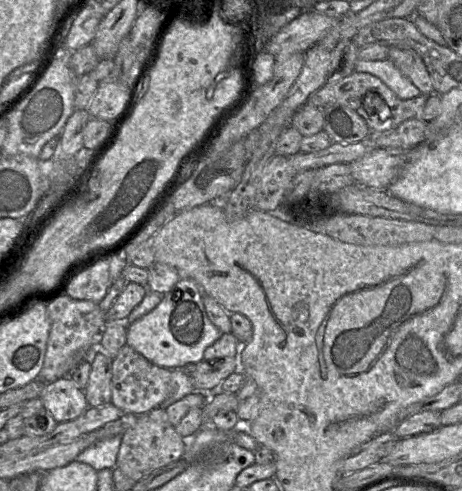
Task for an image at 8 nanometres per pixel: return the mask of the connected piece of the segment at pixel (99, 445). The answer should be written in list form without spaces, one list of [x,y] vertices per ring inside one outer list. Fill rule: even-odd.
[[[116,435],[98,441],[83,450],[76,457],[76,461],[90,465],[97,472],[102,469],[114,469],[116,467],[121,439],[122,435]]]

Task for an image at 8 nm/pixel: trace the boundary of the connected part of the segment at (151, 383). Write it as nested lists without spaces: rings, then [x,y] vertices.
[[[127,344],[113,358],[111,373],[111,404],[125,416],[144,414],[159,407],[170,393],[171,369],[154,365]]]

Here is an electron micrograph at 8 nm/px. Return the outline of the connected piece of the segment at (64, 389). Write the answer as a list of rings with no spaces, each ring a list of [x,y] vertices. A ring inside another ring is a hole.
[[[70,377],[46,383],[40,399],[57,423],[74,420],[89,407],[84,391]]]

